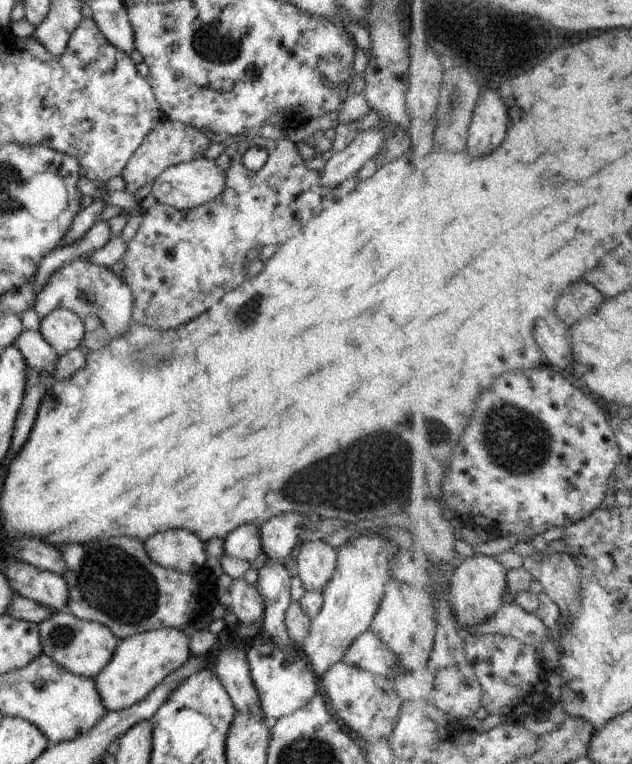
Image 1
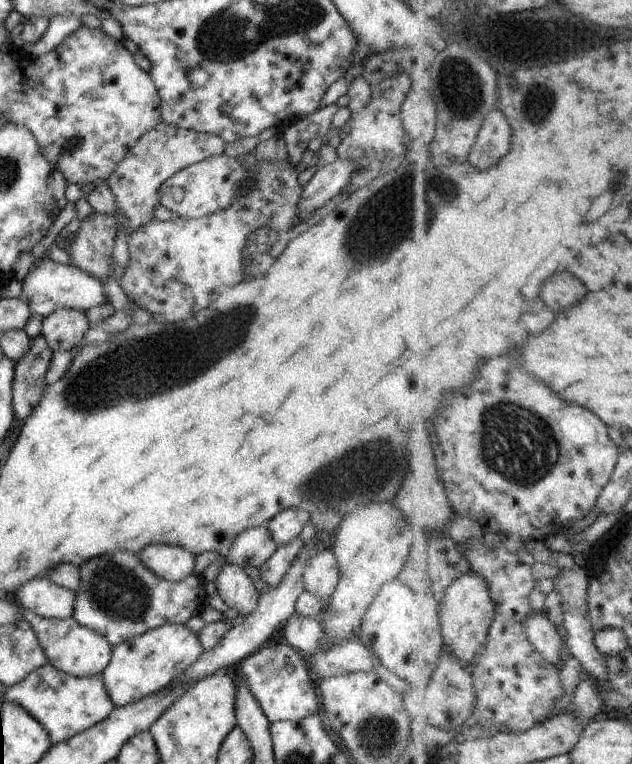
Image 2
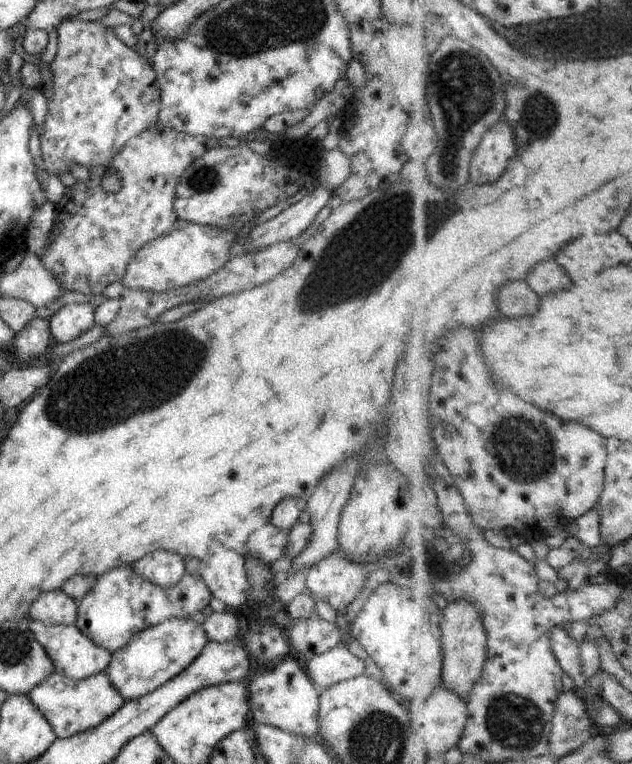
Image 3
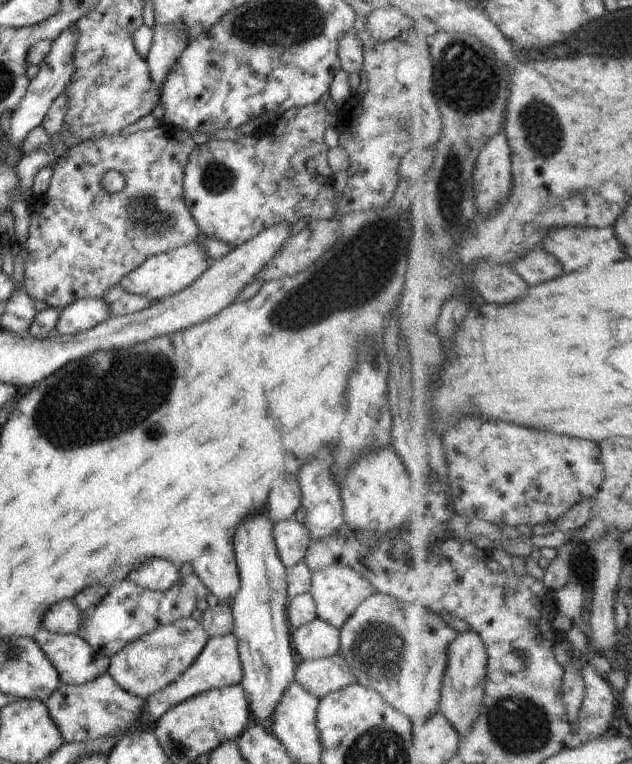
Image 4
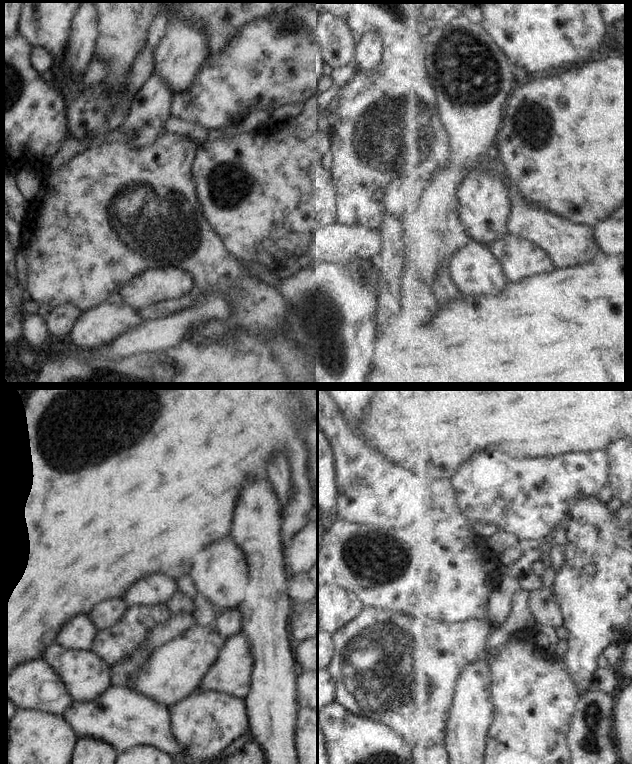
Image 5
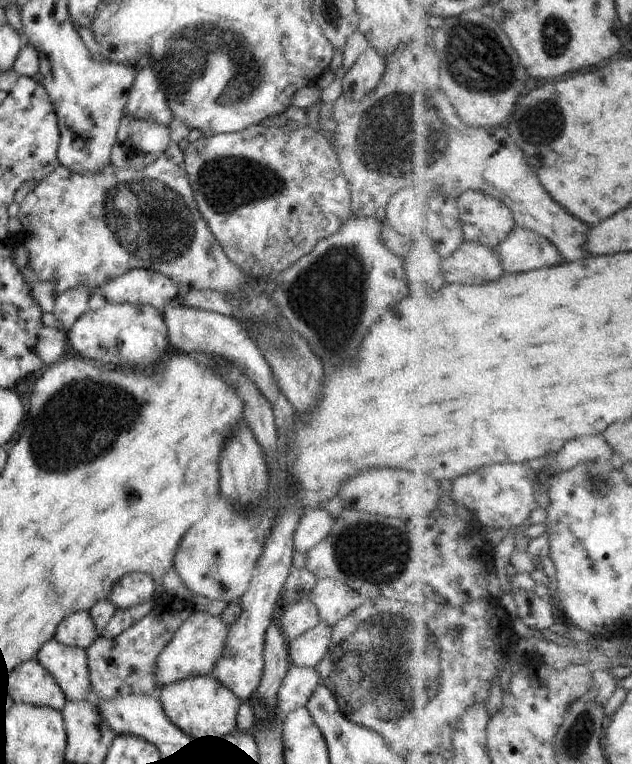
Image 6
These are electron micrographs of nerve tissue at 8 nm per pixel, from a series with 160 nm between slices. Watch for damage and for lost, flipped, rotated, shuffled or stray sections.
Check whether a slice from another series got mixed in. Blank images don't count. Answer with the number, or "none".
none

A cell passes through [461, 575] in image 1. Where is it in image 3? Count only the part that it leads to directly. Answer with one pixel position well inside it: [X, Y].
[464, 635]

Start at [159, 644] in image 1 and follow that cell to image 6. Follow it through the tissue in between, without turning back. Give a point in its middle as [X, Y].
[193, 651]

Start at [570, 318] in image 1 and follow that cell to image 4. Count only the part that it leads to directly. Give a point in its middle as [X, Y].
[537, 267]

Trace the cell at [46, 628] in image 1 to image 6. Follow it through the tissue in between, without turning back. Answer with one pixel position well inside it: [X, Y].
[68, 665]

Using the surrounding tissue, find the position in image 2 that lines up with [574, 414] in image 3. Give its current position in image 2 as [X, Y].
[574, 414]

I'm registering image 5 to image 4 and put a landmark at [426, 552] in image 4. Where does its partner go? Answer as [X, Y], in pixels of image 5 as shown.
[428, 560]

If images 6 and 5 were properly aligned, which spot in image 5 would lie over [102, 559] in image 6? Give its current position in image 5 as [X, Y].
[110, 567]

